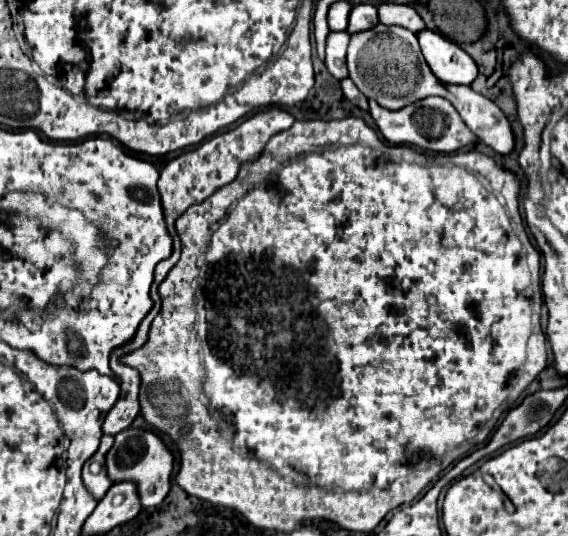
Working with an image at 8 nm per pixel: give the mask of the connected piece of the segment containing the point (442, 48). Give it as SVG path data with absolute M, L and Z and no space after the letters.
M422 29L416 33L416 37L420 41L424 59L442 83L470 85L476 79L478 67L458 43L452 43L450 39L430 29Z

